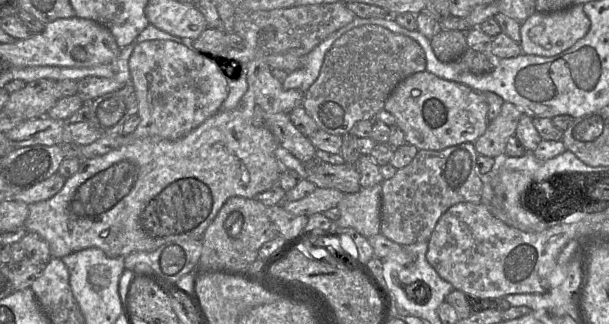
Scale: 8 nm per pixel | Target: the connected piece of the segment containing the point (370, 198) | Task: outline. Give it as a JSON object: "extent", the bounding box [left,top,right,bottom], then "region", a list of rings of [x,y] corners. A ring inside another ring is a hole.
{"extent":[334,185,382,238],"region":[[[382,185],[361,188],[356,193],[344,193],[337,205],[340,218],[334,227],[353,228],[366,238],[380,233]]]}

